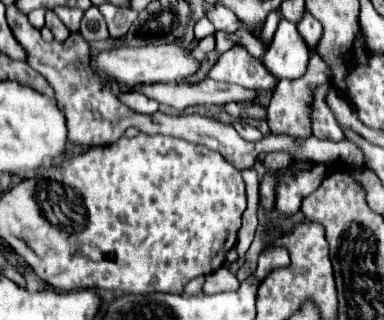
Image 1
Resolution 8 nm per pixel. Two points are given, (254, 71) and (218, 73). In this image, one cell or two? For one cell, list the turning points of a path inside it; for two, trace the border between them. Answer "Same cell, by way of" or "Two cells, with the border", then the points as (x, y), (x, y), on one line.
Same cell, by way of (250, 66)

